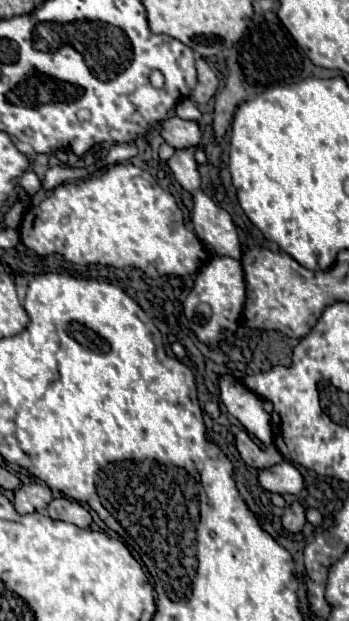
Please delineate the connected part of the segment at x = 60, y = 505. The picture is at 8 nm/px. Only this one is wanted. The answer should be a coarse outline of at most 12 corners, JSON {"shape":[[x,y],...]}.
{"shape":[[53,498],[51,518],[89,528],[89,510],[69,498]]}

